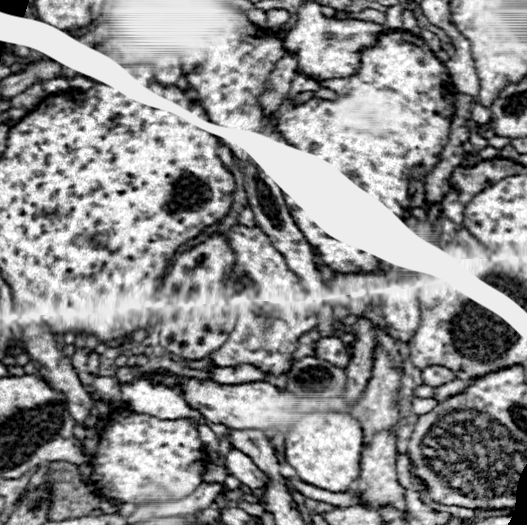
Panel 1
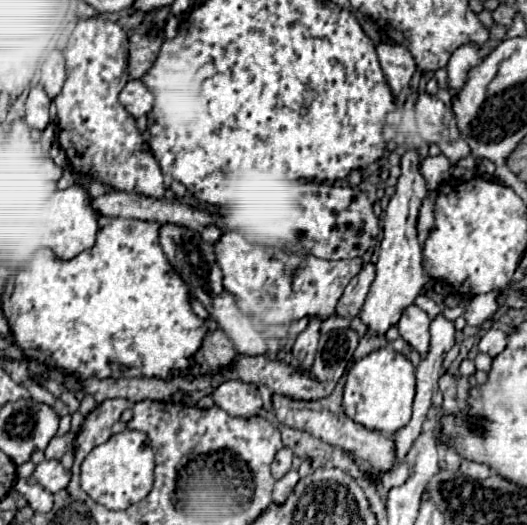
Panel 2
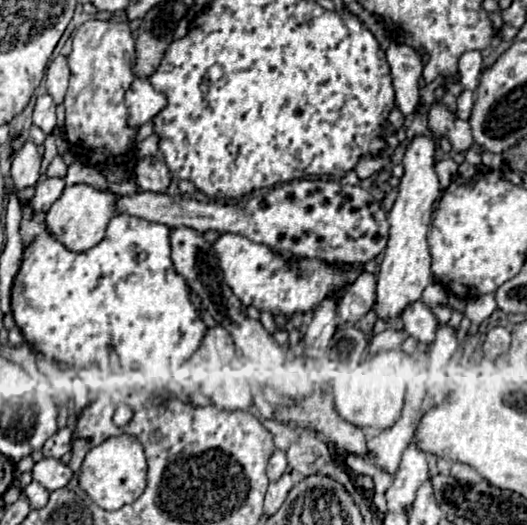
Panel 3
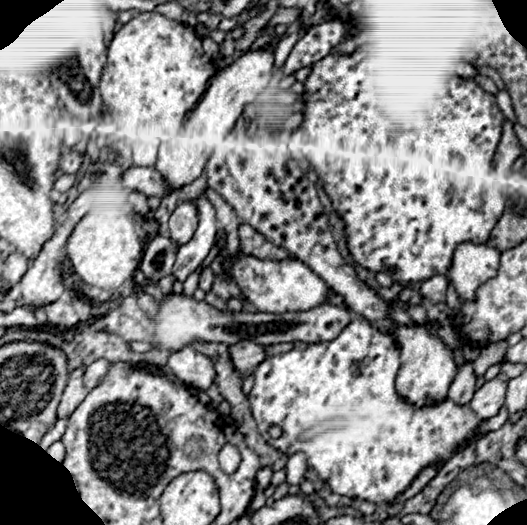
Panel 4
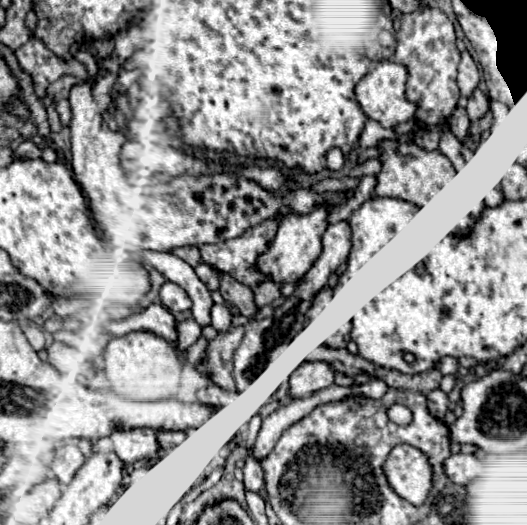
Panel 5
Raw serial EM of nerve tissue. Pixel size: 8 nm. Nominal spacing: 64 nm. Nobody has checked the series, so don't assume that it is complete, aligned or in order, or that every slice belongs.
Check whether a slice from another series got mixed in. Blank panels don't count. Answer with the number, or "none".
none

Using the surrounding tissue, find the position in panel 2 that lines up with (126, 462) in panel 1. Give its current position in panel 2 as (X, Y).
(492, 219)

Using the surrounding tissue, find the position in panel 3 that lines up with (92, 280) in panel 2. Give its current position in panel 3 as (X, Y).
(99, 279)

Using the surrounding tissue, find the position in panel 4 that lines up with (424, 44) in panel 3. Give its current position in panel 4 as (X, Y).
(333, 7)

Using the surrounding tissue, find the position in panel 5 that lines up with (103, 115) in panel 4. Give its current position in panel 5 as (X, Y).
(42, 291)

